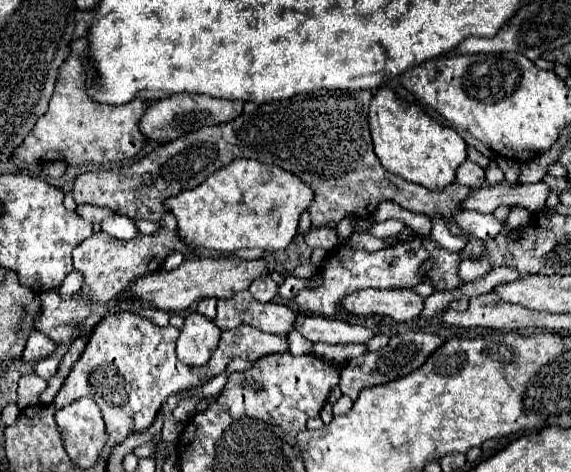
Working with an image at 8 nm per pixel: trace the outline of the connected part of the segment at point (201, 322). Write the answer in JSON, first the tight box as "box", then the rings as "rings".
{"box":[176,313,220,367],"rings":[[[198,313],[188,315],[184,319],[176,345],[178,361],[190,367],[206,365],[208,359],[212,357],[212,351],[218,345],[218,339],[220,339],[220,329],[212,325],[210,319]]]}

